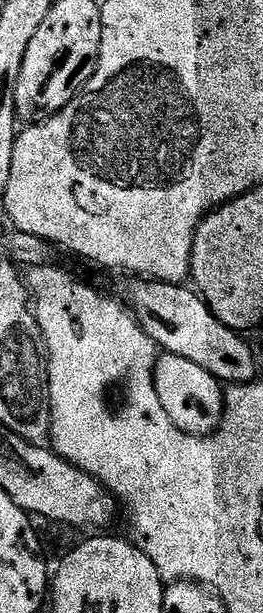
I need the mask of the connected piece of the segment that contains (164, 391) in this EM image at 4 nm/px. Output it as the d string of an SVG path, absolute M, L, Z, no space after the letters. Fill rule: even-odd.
M167 353L159 357L161 359L154 363L154 378L158 401L166 417L188 435L211 435L224 417L224 391L220 380L194 365L194 361L186 361L186 357Z

